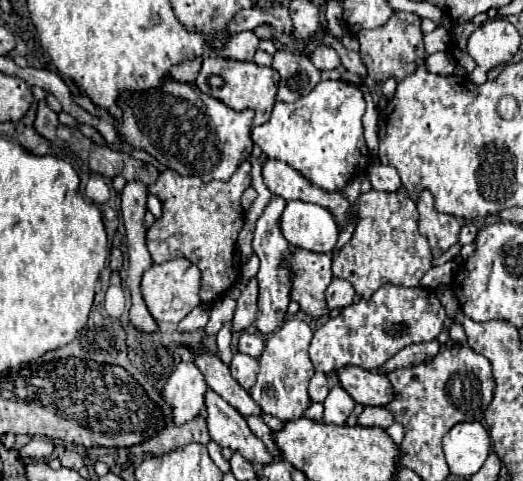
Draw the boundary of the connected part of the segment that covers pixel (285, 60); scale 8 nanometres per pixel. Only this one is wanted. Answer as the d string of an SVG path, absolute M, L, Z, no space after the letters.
M277 50L273 56L273 68L281 74L277 92L277 100L281 102L299 100L321 82L321 72L313 62L293 50Z

